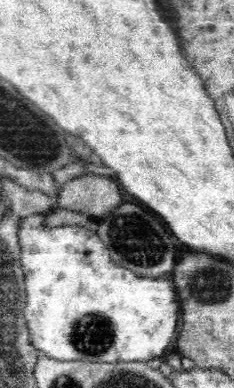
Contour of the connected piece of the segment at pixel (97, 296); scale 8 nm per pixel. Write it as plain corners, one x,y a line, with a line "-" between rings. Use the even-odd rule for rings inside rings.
44,211
38,214
30,214
17,220
18,232
18,267
24,277
24,320
28,327
28,337
32,347
40,352
40,355
56,360
57,362
84,362
86,364
124,364
124,362
148,362
156,357
161,357
166,352
167,346
170,346
176,326
178,326
178,302
176,294
172,290
172,284
166,280
156,280
156,278
141,277
139,274
114,264
109,255
109,250
104,243
100,241
98,235
92,231
76,226
59,226
48,228
45,225
46,219
50,216
50,211

